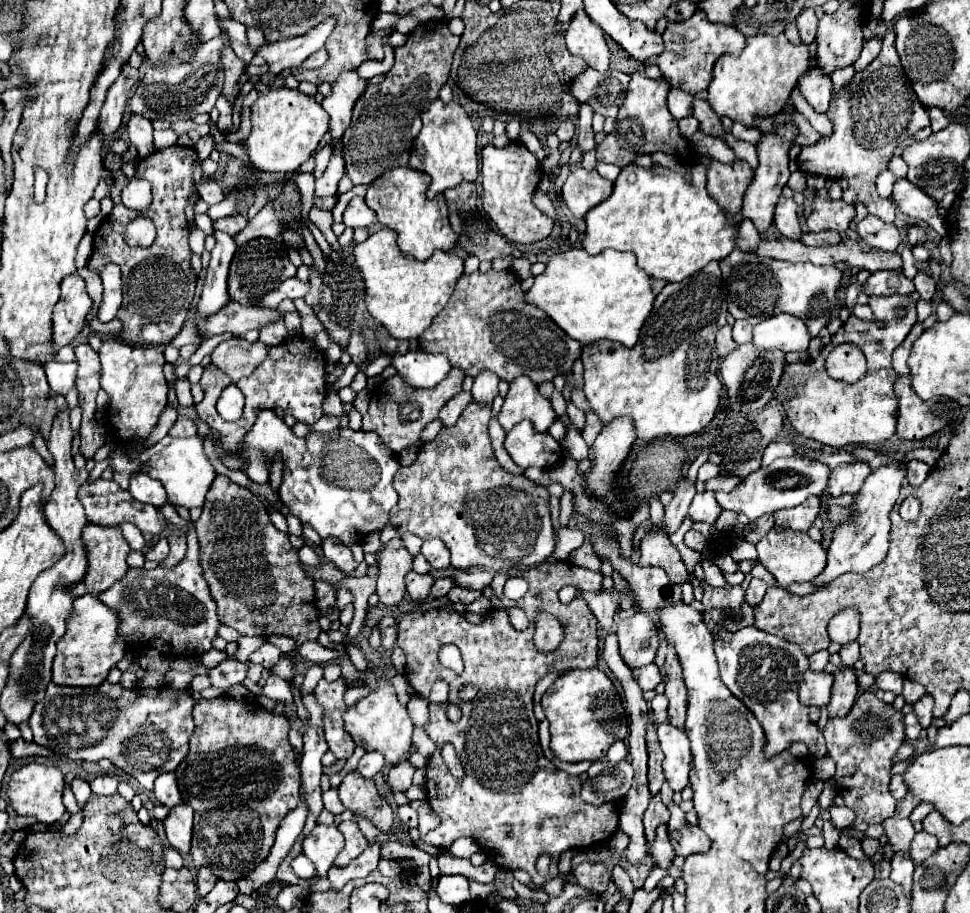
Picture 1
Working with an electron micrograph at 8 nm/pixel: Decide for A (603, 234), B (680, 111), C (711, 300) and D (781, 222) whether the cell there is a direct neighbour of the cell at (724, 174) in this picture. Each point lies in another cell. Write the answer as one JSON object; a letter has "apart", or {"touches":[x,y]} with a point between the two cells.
{"A":{"touches":[717,202]},"B":"apart","C":"apart","D":"apart"}

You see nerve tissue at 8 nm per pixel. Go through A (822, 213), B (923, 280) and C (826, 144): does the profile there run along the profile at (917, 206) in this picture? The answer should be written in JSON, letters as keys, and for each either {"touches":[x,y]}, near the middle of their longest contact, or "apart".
{"A":"apart","B":"apart","C":{"touches":[895,203]}}

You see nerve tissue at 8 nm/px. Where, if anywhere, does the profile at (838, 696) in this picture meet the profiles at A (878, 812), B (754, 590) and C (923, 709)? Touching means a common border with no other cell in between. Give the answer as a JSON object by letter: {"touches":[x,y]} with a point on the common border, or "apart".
{"A":{"touches":[850,707]},"B":"apart","C":"apart"}

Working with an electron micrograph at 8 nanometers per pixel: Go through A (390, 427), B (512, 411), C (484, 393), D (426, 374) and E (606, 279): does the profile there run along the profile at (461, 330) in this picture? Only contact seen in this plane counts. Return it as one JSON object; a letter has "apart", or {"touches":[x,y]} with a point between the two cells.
{"A":{"touches":[460,368]},"B":{"touches":[527,377]},"C":{"touches":[489,370]},"D":{"touches":[437,353]},"E":{"touches":[552,320]}}

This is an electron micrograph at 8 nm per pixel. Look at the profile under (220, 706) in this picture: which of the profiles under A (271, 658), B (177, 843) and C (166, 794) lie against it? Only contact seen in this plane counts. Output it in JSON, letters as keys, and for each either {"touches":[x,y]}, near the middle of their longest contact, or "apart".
{"A":"apart","B":{"touches":[193,823]},"C":{"touches":[178,787]}}

